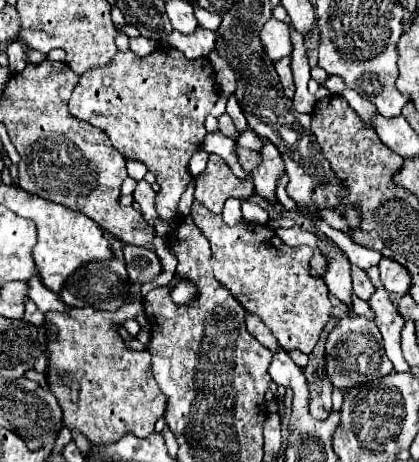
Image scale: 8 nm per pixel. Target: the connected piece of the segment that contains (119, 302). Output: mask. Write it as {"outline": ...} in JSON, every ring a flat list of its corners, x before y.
{"outline":[[119,239,111,240,111,249,115,254,111,260,107,262,91,262,83,268,79,268,65,284,65,288,61,290,61,300,69,306,93,306,97,310,107,310,107,312,117,312,123,304,127,304,127,286,129,286,129,278,127,278,127,270,125,270,125,262,123,262,122,248,127,243]]}

